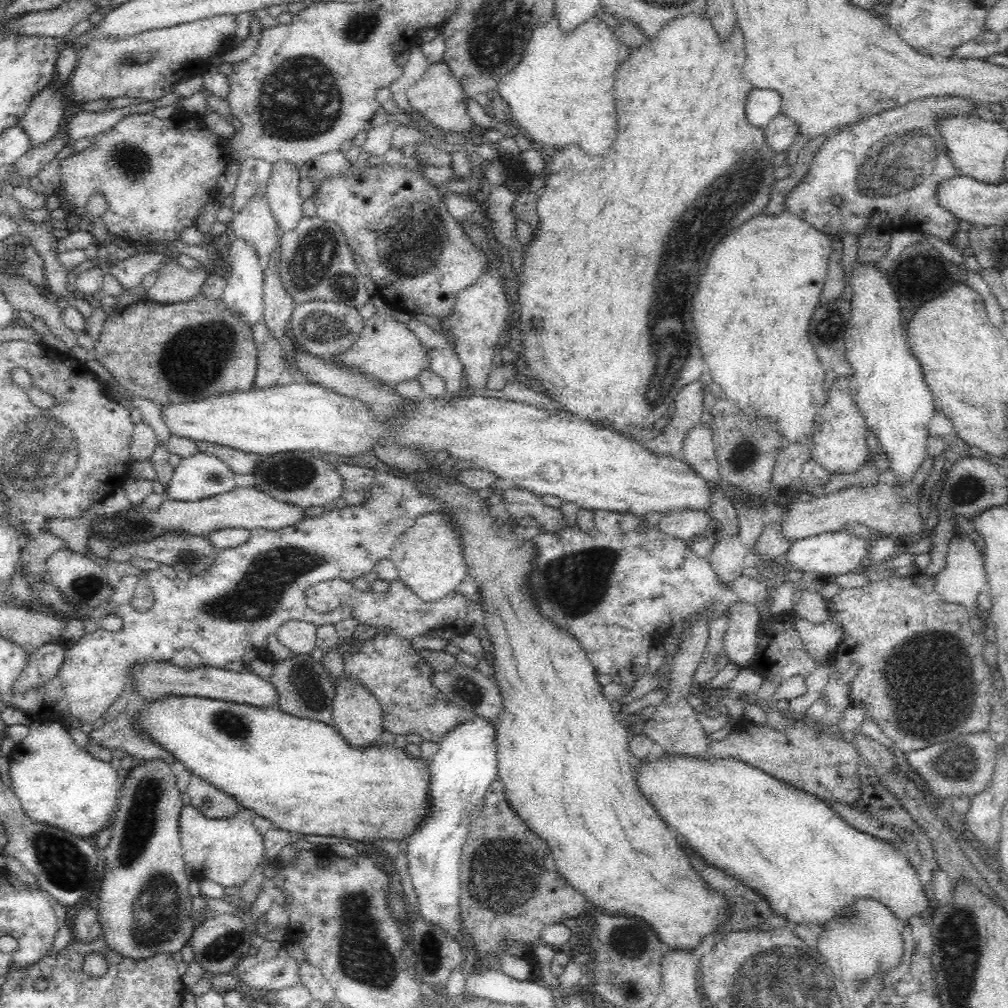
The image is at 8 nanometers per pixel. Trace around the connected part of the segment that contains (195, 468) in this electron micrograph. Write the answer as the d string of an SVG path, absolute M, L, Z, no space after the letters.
M198 452L182 459L165 492L171 500L204 500L237 488L235 475L236 472L216 456Z

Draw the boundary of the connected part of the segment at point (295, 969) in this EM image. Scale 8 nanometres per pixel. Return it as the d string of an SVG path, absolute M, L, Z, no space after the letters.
M265 940L258 954L243 957L233 973L241 984L258 993L301 984L299 965L288 955L287 945L285 941Z

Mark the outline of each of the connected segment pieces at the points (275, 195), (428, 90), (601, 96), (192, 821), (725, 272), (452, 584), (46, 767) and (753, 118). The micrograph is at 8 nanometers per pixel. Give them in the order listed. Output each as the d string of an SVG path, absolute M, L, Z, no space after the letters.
M274 162L266 186L266 197L281 234L294 230L303 216L298 170L291 162Z
M443 59L436 63L429 63L424 76L417 80L416 84L408 87L407 98L412 109L416 109L427 122L431 122L433 126L441 128L444 132L470 133L475 128L472 118L468 116L468 105L466 105L470 98L464 94L460 81L452 76Z
M555 14L536 26L522 60L498 82L498 92L508 104L511 121L539 149L577 144L590 156L610 152L616 138L614 72L621 44L595 14L570 33L560 31Z
M184 805L179 814L184 862L223 887L244 884L260 864L264 850L263 835L256 831L249 816L250 809L243 806L228 818L208 818L195 806Z
M786 210L780 212L780 214L772 214L772 216L759 213L736 227L728 236L724 236L724 240L720 240L716 244L716 248L710 256L710 262L708 262L708 272L704 272L704 276L700 278L700 286L698 286L698 292L694 296L694 304L692 304L694 306L694 326L696 326L698 346L702 350L706 370L710 371L713 381L722 388L725 398L732 404L740 406L742 410L750 410L751 416L769 418L777 423L777 430L779 430L781 436L784 436L781 438L783 448L786 443L790 444L790 442L804 444L806 436L815 431L815 421L818 421L816 412L819 412L827 401L824 384L830 377L817 358L813 344L807 335L807 330L814 309L820 303L821 292L827 277L828 264L830 264L830 255L832 254L833 242L830 235L816 230L799 216Z
M428 512L421 515L411 528L397 536L389 559L398 569L399 580L422 601L435 602L456 593L457 587L467 576L468 565L462 556L462 545L457 528L442 513Z
M32 721L29 724L28 736L15 743L8 760L13 793L20 801L28 818L63 828L82 837L106 829L112 823L120 792L118 773L110 762L98 760L96 757L90 756L88 751L78 747L61 721Z
M754 88L746 96L746 117L752 126L765 128L770 120L781 112L781 106L782 97L779 92L769 88L764 90Z

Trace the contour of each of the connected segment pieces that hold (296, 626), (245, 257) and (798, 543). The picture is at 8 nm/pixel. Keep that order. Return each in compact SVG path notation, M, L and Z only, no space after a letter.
M289 620L278 628L277 639L293 654L308 654L315 648L317 626L305 620Z
M230 234L224 259L231 266L231 275L226 276L227 285L224 287L221 299L226 308L238 315L240 322L243 321L253 328L263 316L263 261L256 255L256 249L254 249L253 244L233 234Z
M847 531L824 533L792 541L787 550L785 560L790 567L804 572L817 572L818 574L844 574L850 571L857 572L865 565L868 547L872 545L863 539L864 535L871 535L864 531L861 536L854 536Z

